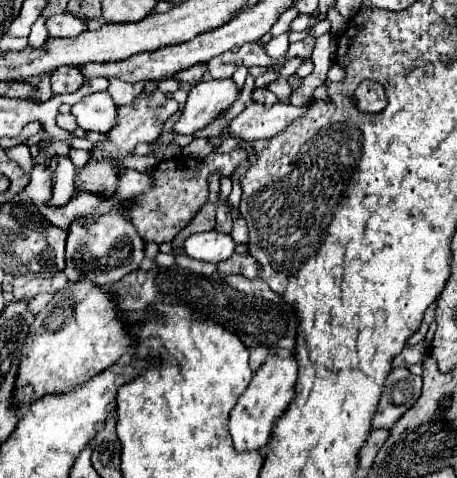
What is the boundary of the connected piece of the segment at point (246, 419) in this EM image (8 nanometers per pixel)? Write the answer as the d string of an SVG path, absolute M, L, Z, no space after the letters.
M271 356L267 358L261 368L253 374L253 380L249 388L241 394L239 402L231 410L231 420L229 420L229 432L233 436L235 450L259 450L263 448L273 432L273 424L283 416L287 410L287 404L293 400L295 392L295 382L297 382L297 358L295 356Z

